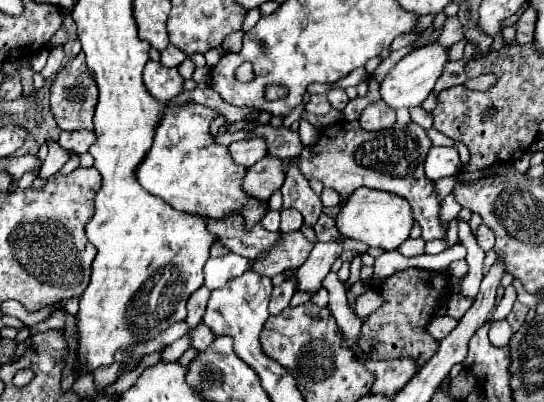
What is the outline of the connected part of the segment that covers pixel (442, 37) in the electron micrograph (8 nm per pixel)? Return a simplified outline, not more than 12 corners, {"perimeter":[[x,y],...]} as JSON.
{"perimeter":[[457,16],[447,18],[437,42],[451,48],[463,40],[463,28]]}

